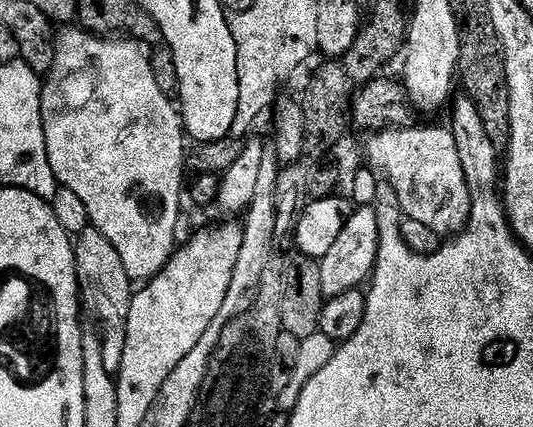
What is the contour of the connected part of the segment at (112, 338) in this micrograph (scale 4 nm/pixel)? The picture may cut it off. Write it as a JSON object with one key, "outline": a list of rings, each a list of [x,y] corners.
{"outline":[[[89,225],[81,235],[75,236],[76,280],[80,286],[82,307],[97,319],[100,340],[102,341],[102,361],[110,372],[119,372],[122,353],[126,353],[126,325],[134,294],[134,280],[122,266],[122,257],[98,229]]]}

